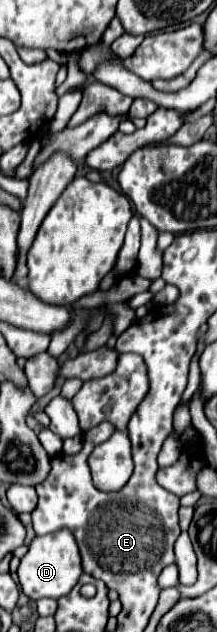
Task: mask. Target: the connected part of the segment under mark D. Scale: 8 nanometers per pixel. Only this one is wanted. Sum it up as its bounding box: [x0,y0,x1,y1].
[18,530,82,600]

